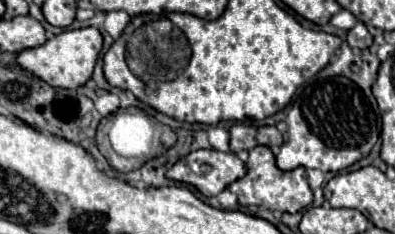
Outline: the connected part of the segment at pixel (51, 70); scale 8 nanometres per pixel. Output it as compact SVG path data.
M95 27L71 29L71 31L61 31L59 35L55 35L53 39L49 39L47 43L43 43L39 47L17 53L17 63L53 87L71 89L71 87L79 87L87 79L91 79L101 47L103 47L103 37Z

